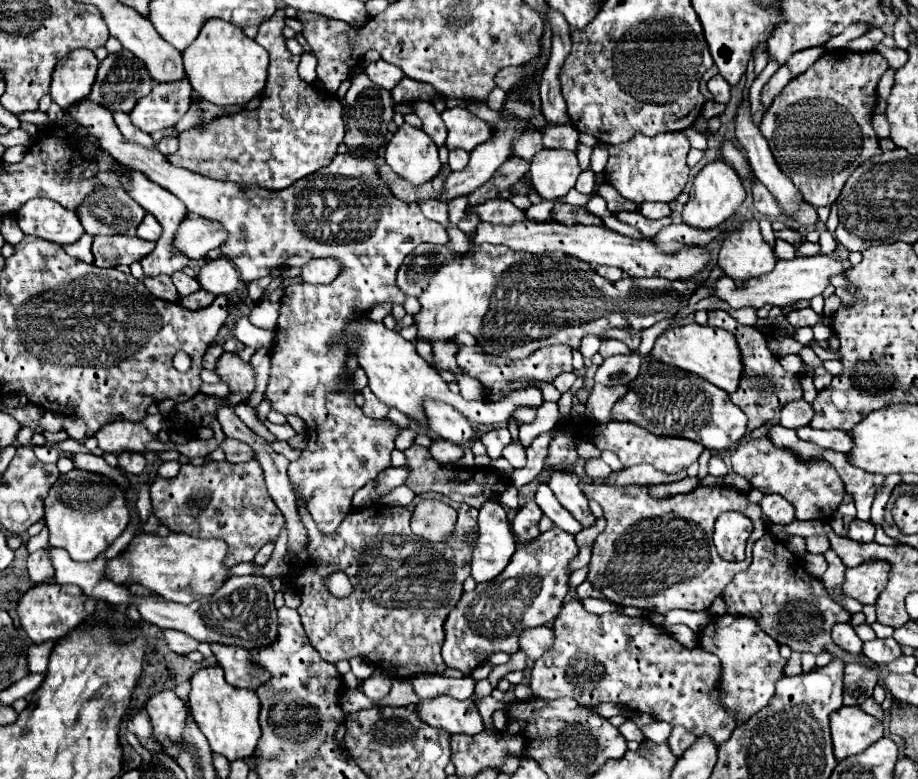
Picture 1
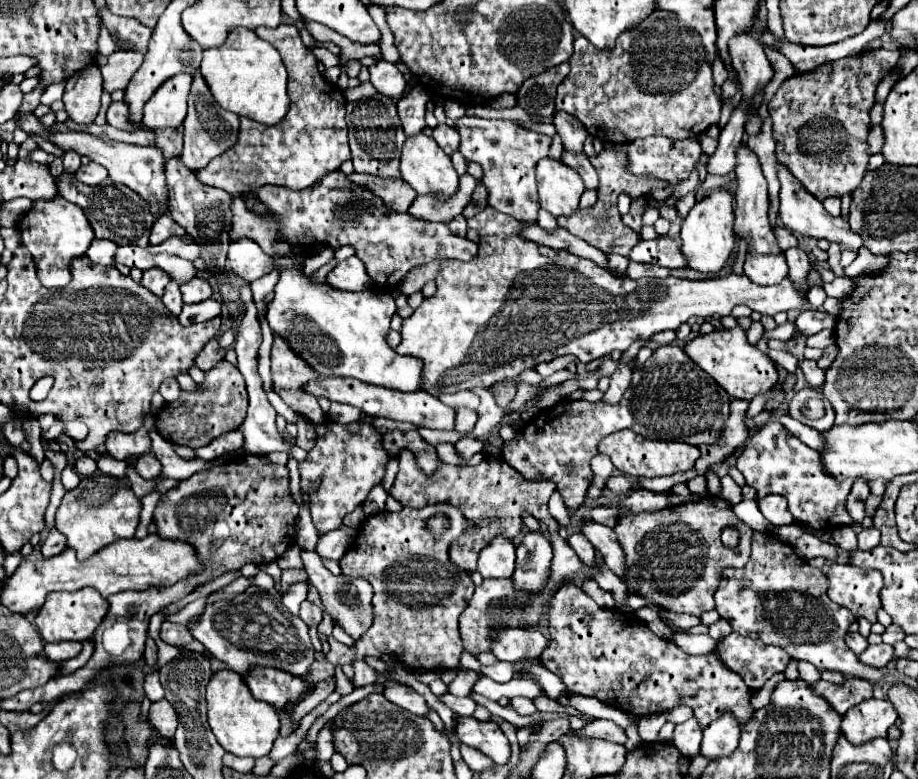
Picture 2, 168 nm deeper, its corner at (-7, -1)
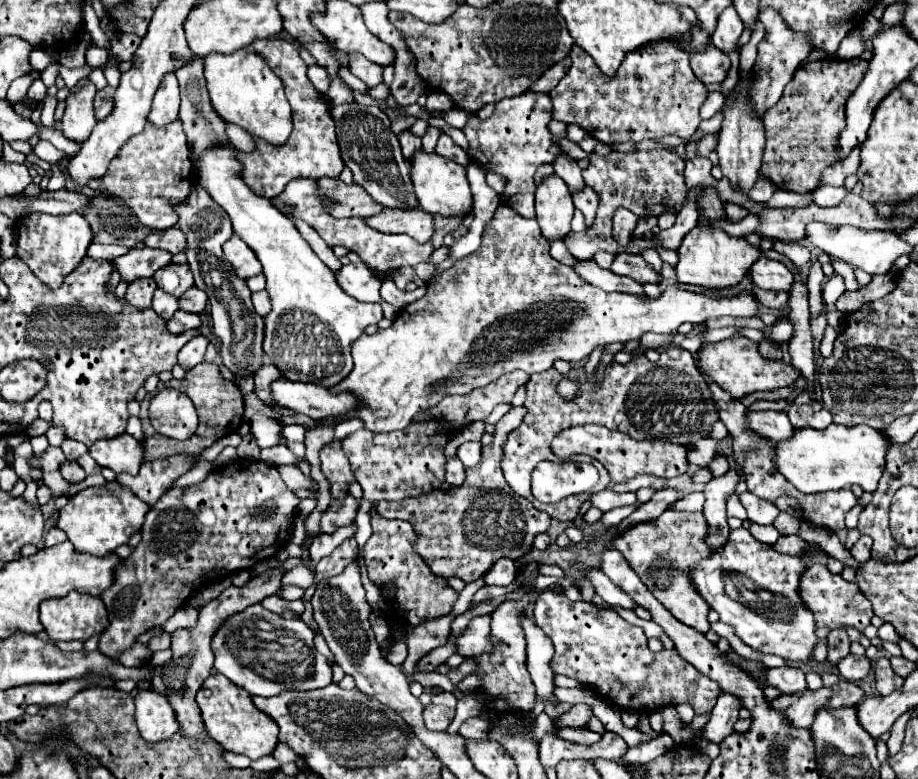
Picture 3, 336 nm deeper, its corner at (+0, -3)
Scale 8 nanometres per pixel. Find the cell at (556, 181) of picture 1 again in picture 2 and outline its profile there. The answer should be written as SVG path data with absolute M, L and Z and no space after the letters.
M549 158L539 160L537 182L539 182L539 204L555 218L573 214L579 206L581 194L585 192L583 180L573 168Z

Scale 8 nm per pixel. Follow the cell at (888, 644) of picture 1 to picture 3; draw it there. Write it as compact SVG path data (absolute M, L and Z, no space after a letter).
M848 654L844 660L838 662L838 670L842 678L856 682L856 680L862 680L872 670L872 662L866 656Z

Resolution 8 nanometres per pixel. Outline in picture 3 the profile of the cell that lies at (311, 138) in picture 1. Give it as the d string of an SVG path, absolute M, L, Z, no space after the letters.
M256 38L252 42L252 48L266 58L270 68L280 76L284 82L284 90L288 96L288 102L292 106L292 120L294 120L294 130L286 144L274 146L266 140L260 140L258 136L252 136L256 148L252 152L236 150L236 158L242 164L242 180L244 184L256 192L258 196L264 198L274 198L278 196L290 180L296 178L338 178L344 162L340 158L340 148L336 140L336 130L334 130L334 120L330 116L330 102L324 94L320 94L312 82L306 76L306 64L298 54L298 48L284 38Z

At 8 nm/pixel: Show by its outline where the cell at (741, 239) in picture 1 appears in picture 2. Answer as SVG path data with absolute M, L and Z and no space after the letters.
M741 144L737 150L737 164L735 164L735 174L737 174L737 188L735 188L735 232L739 238L747 240L747 260L745 260L745 274L749 276L751 282L759 286L771 286L775 282L781 282L787 278L787 262L785 254L779 248L769 218L767 218L767 208L769 208L769 198L767 198L767 180L761 172L761 164L757 154L747 146Z

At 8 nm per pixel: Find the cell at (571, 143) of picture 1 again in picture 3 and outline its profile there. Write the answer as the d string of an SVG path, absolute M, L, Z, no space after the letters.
M586 184L582 186L580 192L574 192L572 198L574 198L574 206L586 216L586 224L592 224L598 208L598 194Z

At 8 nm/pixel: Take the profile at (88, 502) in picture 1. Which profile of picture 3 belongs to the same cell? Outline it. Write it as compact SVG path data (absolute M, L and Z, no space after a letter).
M108 482L106 486L84 488L74 496L70 496L68 504L60 508L56 526L66 532L76 552L106 556L108 552L114 552L118 546L126 544L130 536L142 528L142 522L148 510L150 506L144 504L132 492L128 492L128 488L124 488L118 482Z

